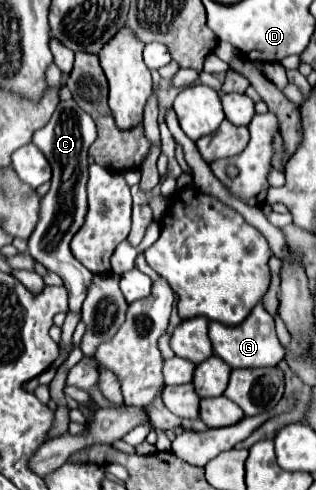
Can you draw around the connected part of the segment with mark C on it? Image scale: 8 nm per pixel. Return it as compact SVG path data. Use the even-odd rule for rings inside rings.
M73 98L59 102L51 120L33 136L33 144L41 148L53 168L53 180L51 190L41 200L41 220L39 228L31 234L29 254L47 270L63 278L65 288L69 290L69 310L81 310L93 278L93 274L71 254L69 242L83 226L83 218L87 214L87 150L95 138L97 128L93 118L83 112Z

